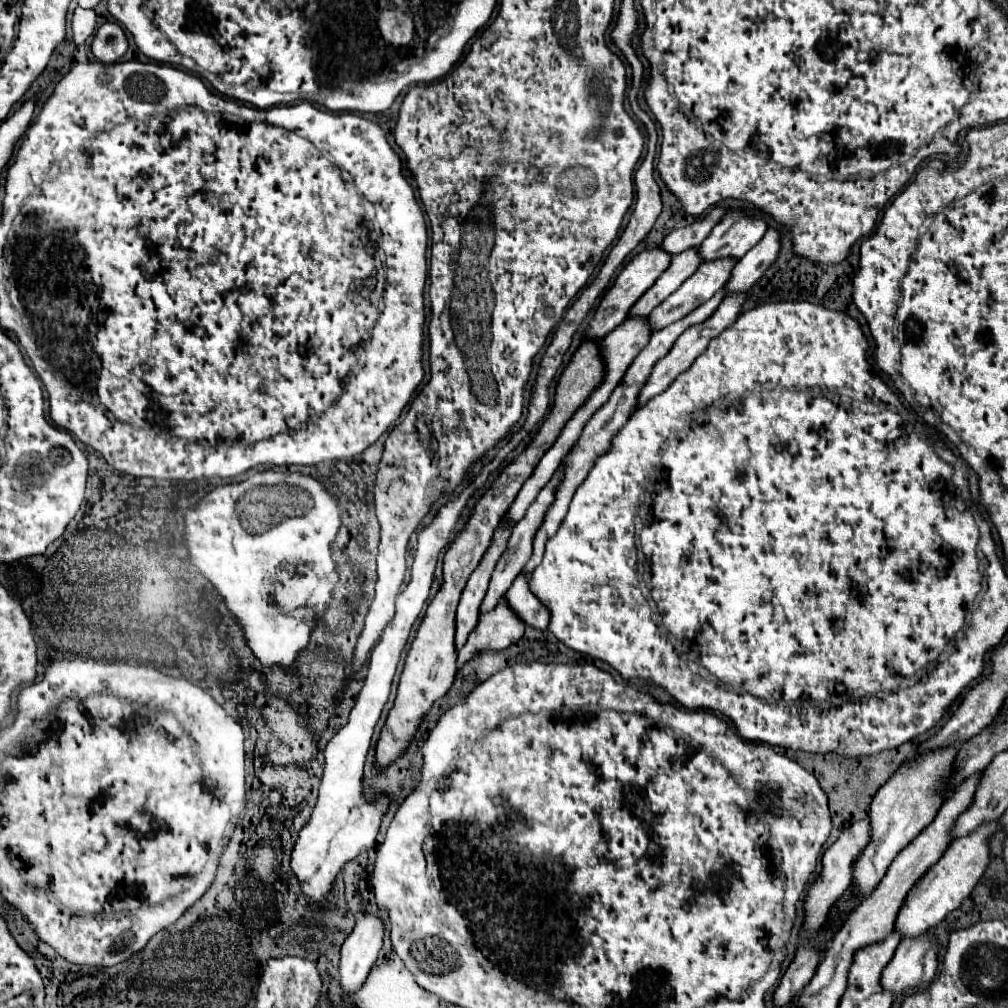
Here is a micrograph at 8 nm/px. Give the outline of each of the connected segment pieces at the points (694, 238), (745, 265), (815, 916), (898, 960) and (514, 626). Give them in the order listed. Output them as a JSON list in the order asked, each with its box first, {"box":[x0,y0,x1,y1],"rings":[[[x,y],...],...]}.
[{"box":[662,206,724,256],"rings":[[[716,206],[704,220],[698,220],[694,224],[688,224],[684,228],[678,228],[674,232],[670,232],[664,240],[662,240],[662,250],[666,250],[670,256],[676,256],[688,248],[696,248],[702,244],[702,240],[710,234],[710,230],[718,224],[718,220],[724,216],[724,208]]]},{"box":[724,230,778,294],"rings":[[[768,230],[766,236],[750,250],[746,252],[746,256],[742,256],[730,274],[730,280],[724,284],[728,294],[738,294],[738,292],[748,292],[754,282],[766,272],[766,268],[774,262],[774,258],[778,256],[778,230]]]},{"box":[802,818,870,936],"rings":[[[870,818],[858,820],[854,822],[850,828],[846,828],[842,832],[842,836],[824,852],[822,858],[822,874],[820,878],[812,884],[808,898],[806,898],[806,922],[802,932],[806,932],[808,936],[814,936],[814,930],[818,930],[818,926],[824,924],[826,914],[830,912],[830,904],[834,904],[834,900],[838,896],[844,894],[844,890],[852,884],[852,866],[854,866],[854,858],[858,858],[858,854],[862,854],[862,846],[870,840]]]},{"box":[882,928,940,994],"rings":[[[930,928],[924,934],[914,936],[914,938],[902,938],[902,942],[896,948],[894,958],[882,972],[882,986],[894,994],[906,992],[908,988],[912,988],[912,990],[928,988],[928,984],[932,982],[932,978],[938,970],[938,952],[940,952],[940,942],[934,936],[934,928]]]},{"box":[458,598,524,670],"rings":[[[502,598],[496,610],[480,614],[476,630],[470,634],[464,648],[458,652],[458,670],[462,670],[468,660],[472,660],[482,650],[504,650],[516,644],[524,636],[524,624],[520,618],[514,618],[514,612],[506,606]]]}]

